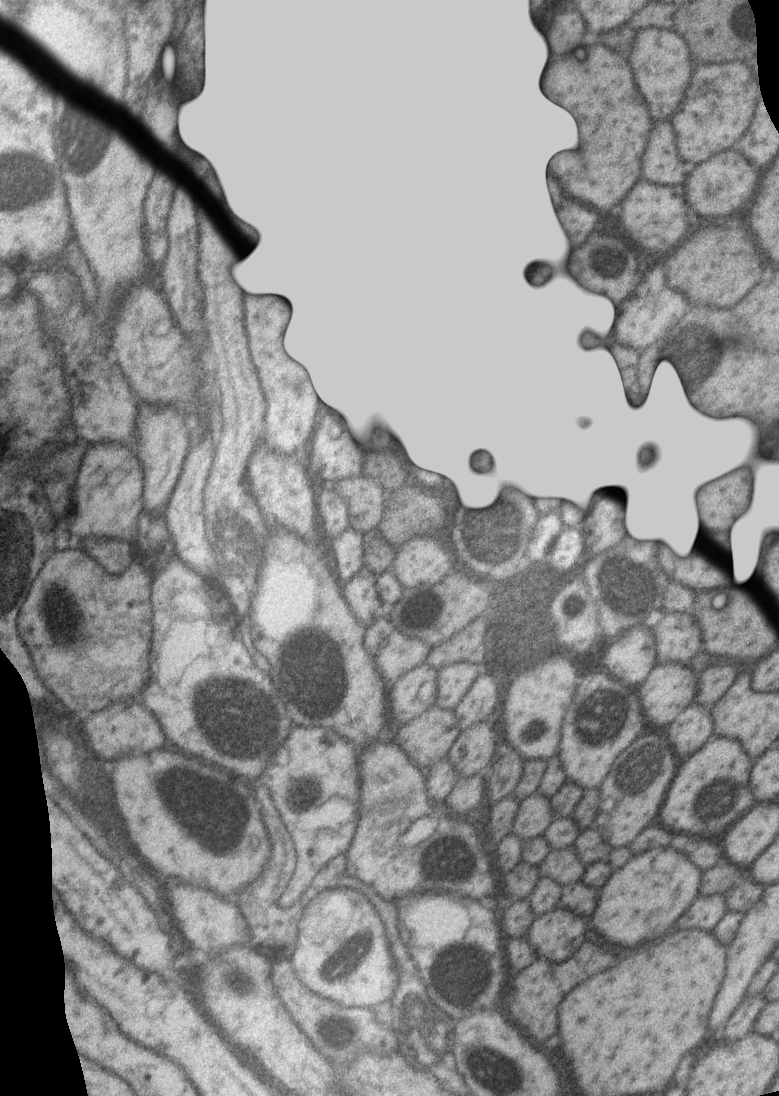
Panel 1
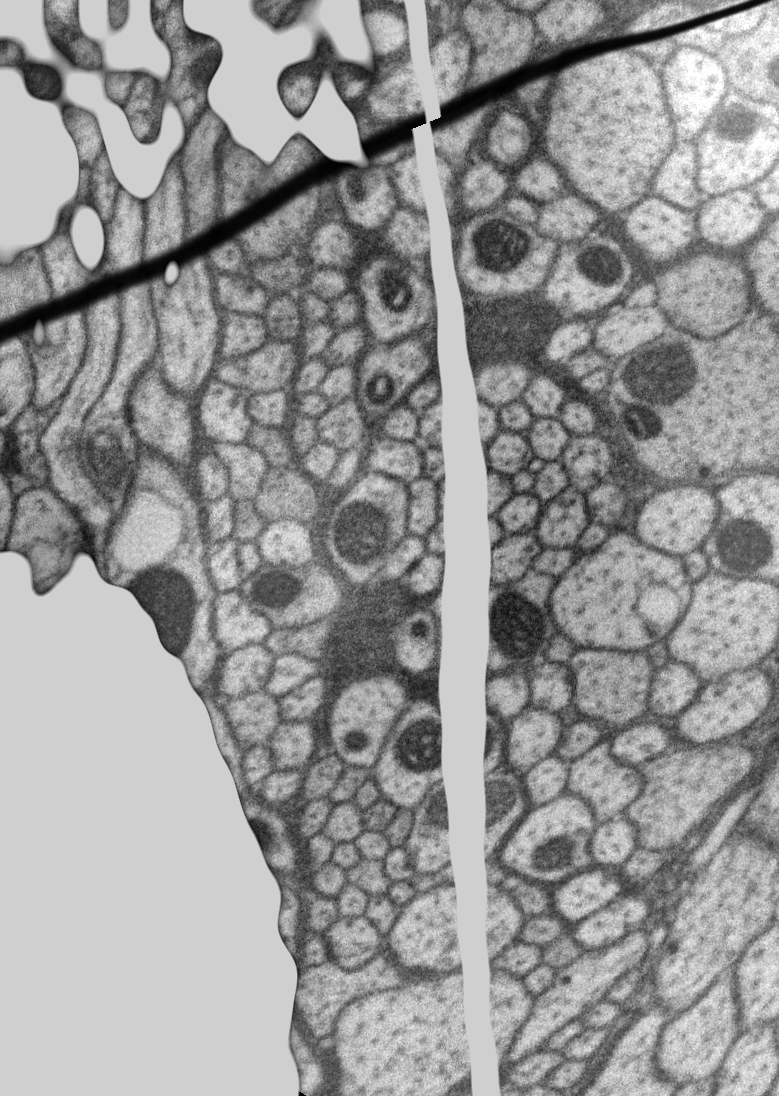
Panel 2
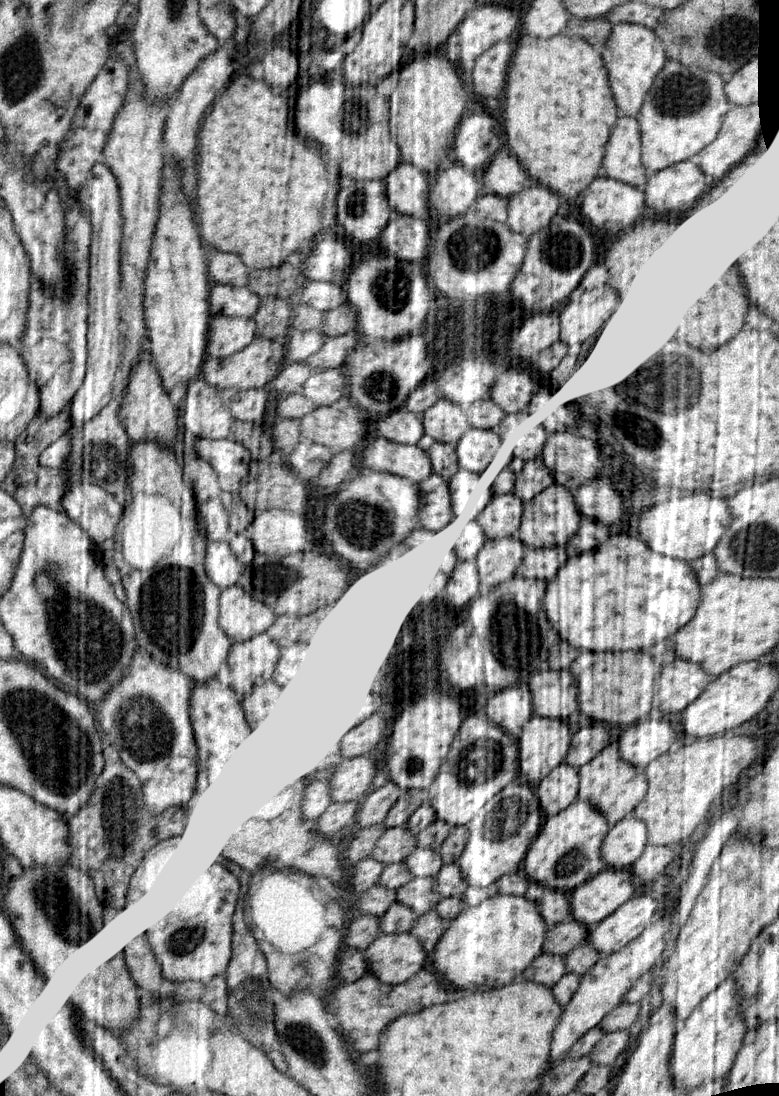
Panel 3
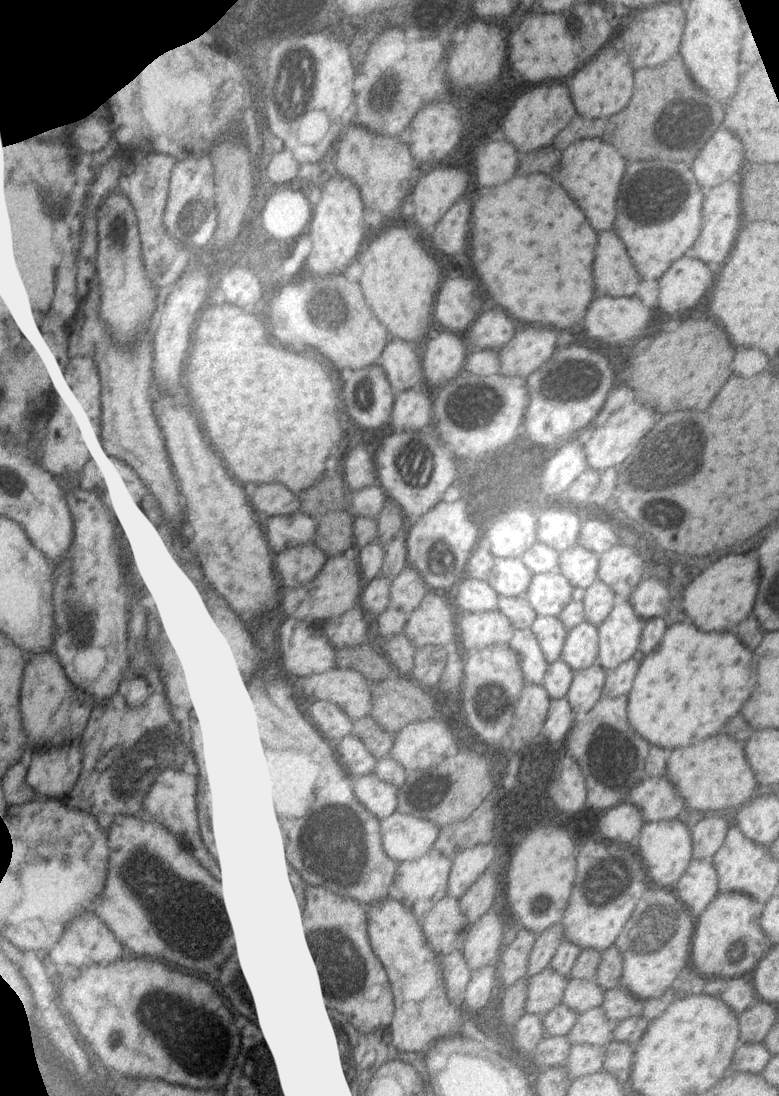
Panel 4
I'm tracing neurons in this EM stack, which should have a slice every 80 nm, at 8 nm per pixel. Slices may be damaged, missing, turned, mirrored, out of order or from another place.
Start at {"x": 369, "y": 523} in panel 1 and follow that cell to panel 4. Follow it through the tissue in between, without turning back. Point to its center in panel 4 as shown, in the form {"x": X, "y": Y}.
{"x": 348, "y": 688}

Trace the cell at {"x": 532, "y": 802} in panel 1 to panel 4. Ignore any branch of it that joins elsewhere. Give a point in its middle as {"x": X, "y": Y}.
{"x": 546, "y": 988}

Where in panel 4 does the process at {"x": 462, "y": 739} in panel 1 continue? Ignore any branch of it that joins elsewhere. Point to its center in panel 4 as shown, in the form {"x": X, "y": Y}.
{"x": 484, "y": 938}

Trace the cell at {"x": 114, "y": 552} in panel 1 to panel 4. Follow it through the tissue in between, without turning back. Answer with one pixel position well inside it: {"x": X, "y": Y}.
{"x": 55, "y": 771}

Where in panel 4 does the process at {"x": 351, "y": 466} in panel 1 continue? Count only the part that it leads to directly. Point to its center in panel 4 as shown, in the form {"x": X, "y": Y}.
{"x": 306, "y": 652}

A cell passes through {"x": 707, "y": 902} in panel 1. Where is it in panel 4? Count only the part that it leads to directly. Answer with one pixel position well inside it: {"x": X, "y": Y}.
{"x": 751, "y": 1059}

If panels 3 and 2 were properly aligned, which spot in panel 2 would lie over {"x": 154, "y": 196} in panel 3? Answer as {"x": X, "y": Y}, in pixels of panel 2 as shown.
{"x": 178, "y": 224}

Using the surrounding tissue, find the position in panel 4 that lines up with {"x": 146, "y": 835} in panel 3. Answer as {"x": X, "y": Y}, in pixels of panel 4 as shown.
{"x": 361, "y": 1068}

